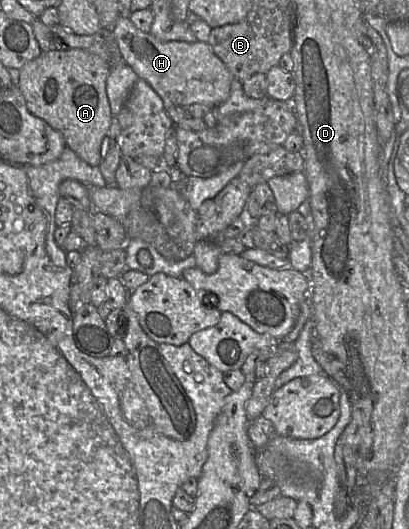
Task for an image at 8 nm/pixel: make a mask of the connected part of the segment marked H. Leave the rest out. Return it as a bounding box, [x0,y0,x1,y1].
[112,16,234,107]

